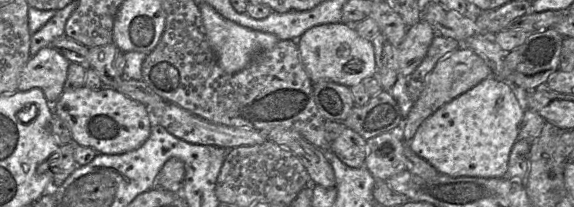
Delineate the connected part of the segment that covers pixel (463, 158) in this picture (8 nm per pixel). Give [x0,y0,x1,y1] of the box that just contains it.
[408,77,528,178]

